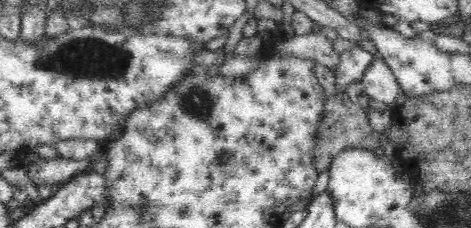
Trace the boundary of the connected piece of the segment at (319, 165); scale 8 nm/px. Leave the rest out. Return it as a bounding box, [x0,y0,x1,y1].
[313,93,382,172]

